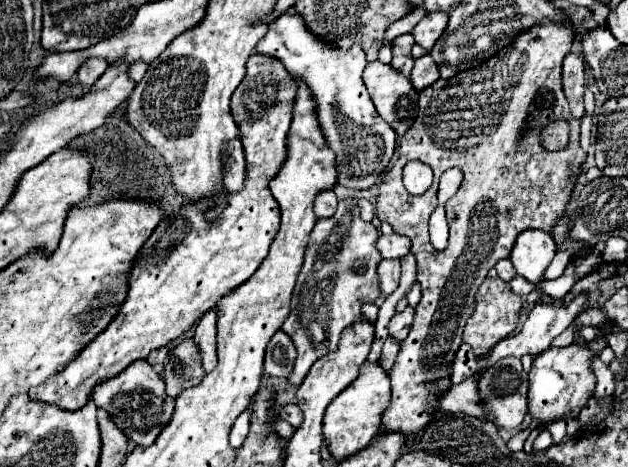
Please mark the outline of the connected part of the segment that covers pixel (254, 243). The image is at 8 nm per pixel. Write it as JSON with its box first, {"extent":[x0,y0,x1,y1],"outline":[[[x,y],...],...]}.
{"extent":[29,54,297,410],"outline":[[[253,54],[247,60],[247,74],[239,88],[231,96],[231,112],[241,130],[241,142],[249,166],[249,178],[245,180],[245,190],[237,194],[227,194],[229,206],[213,220],[211,224],[203,218],[205,206],[191,204],[181,210],[165,216],[159,226],[153,230],[151,238],[143,244],[137,258],[133,260],[133,268],[129,272],[129,292],[125,302],[121,304],[117,316],[109,322],[109,326],[97,334],[77,356],[65,366],[65,370],[57,372],[45,386],[37,386],[29,390],[29,398],[37,402],[45,402],[57,406],[61,410],[81,410],[93,394],[93,388],[121,374],[135,360],[145,360],[153,350],[177,340],[183,332],[187,332],[207,310],[211,310],[229,290],[237,288],[245,282],[263,262],[267,250],[279,230],[279,204],[275,202],[269,182],[281,170],[287,158],[287,132],[291,126],[291,114],[297,96],[297,82],[285,70],[285,66],[271,56]]]}

